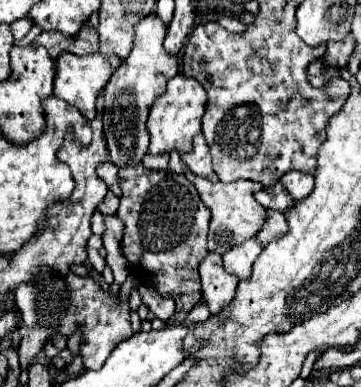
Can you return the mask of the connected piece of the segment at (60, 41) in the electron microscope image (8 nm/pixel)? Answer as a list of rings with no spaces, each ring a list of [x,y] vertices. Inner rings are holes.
[[[43,32],[43,34],[39,34],[39,36],[35,38],[33,44],[35,44],[35,46],[45,46],[47,52],[51,54],[51,58],[55,60],[59,54],[71,50],[71,40],[73,40],[73,38],[69,38],[69,36],[65,36],[65,34],[59,34],[59,32]]]

